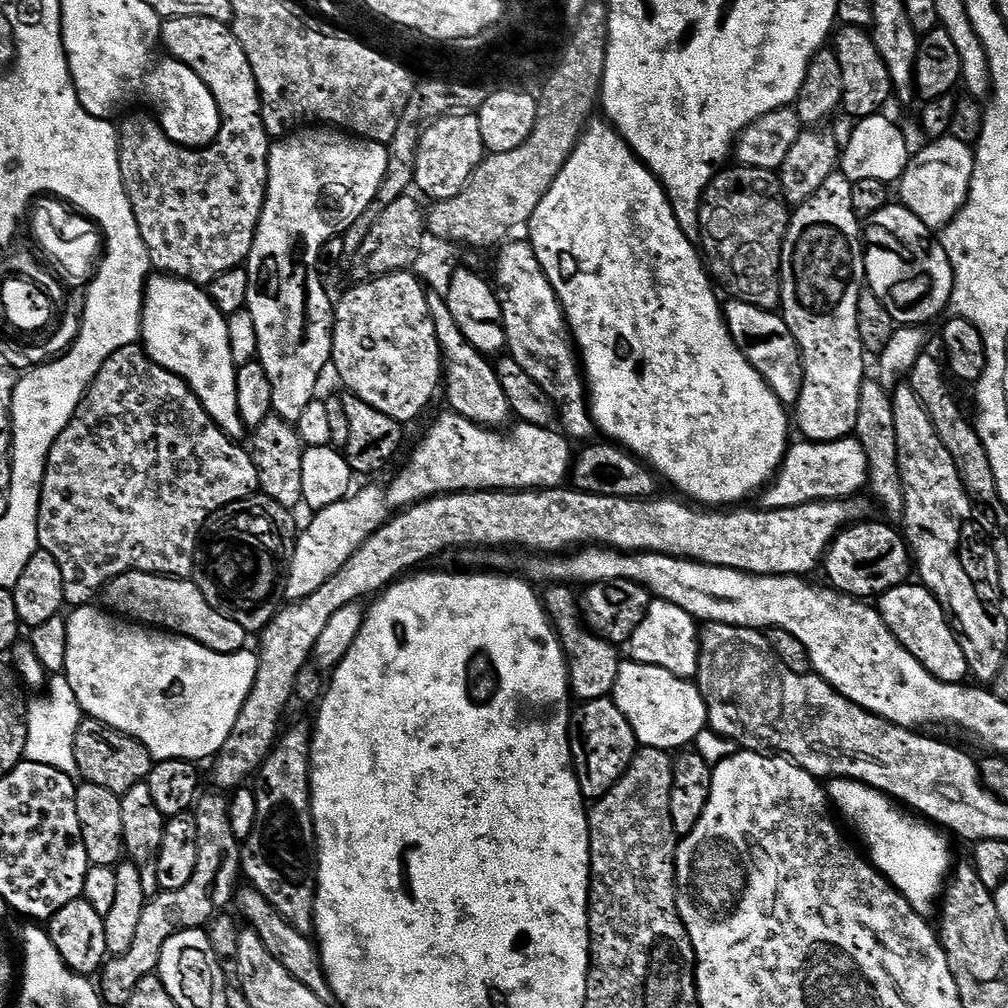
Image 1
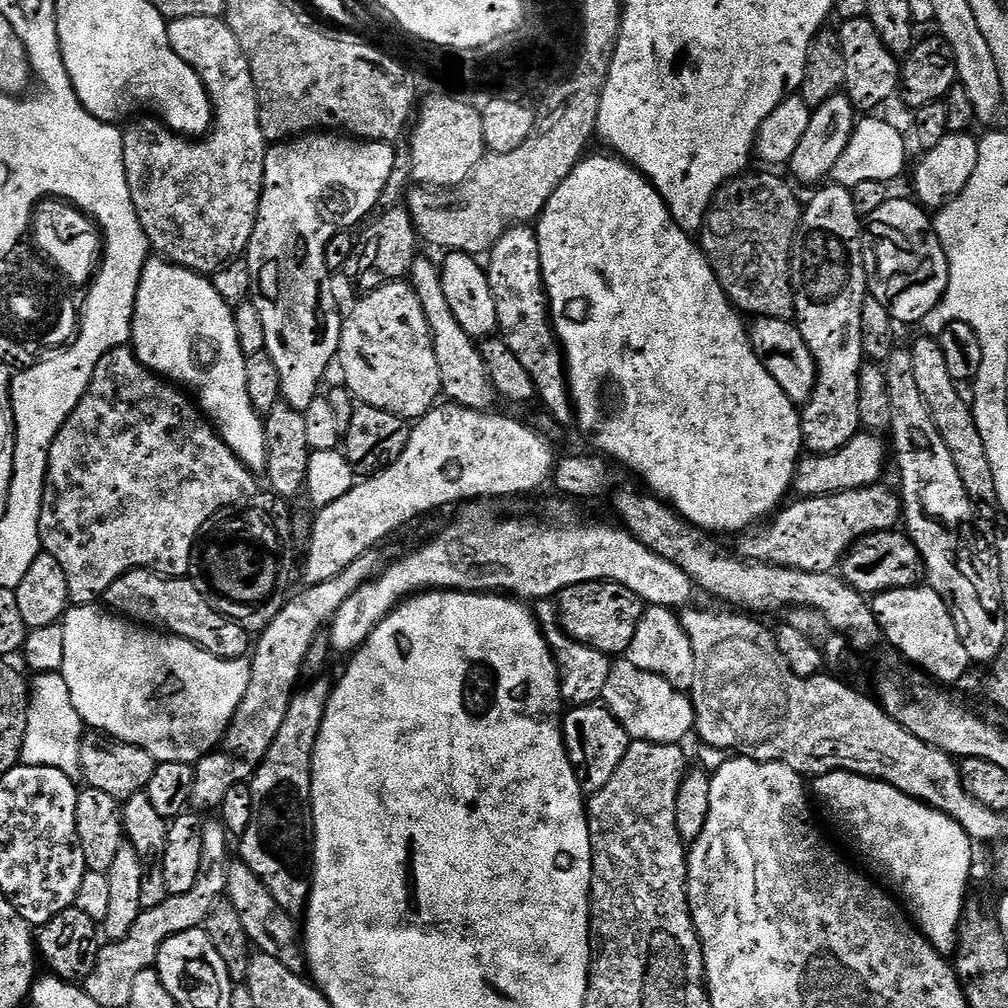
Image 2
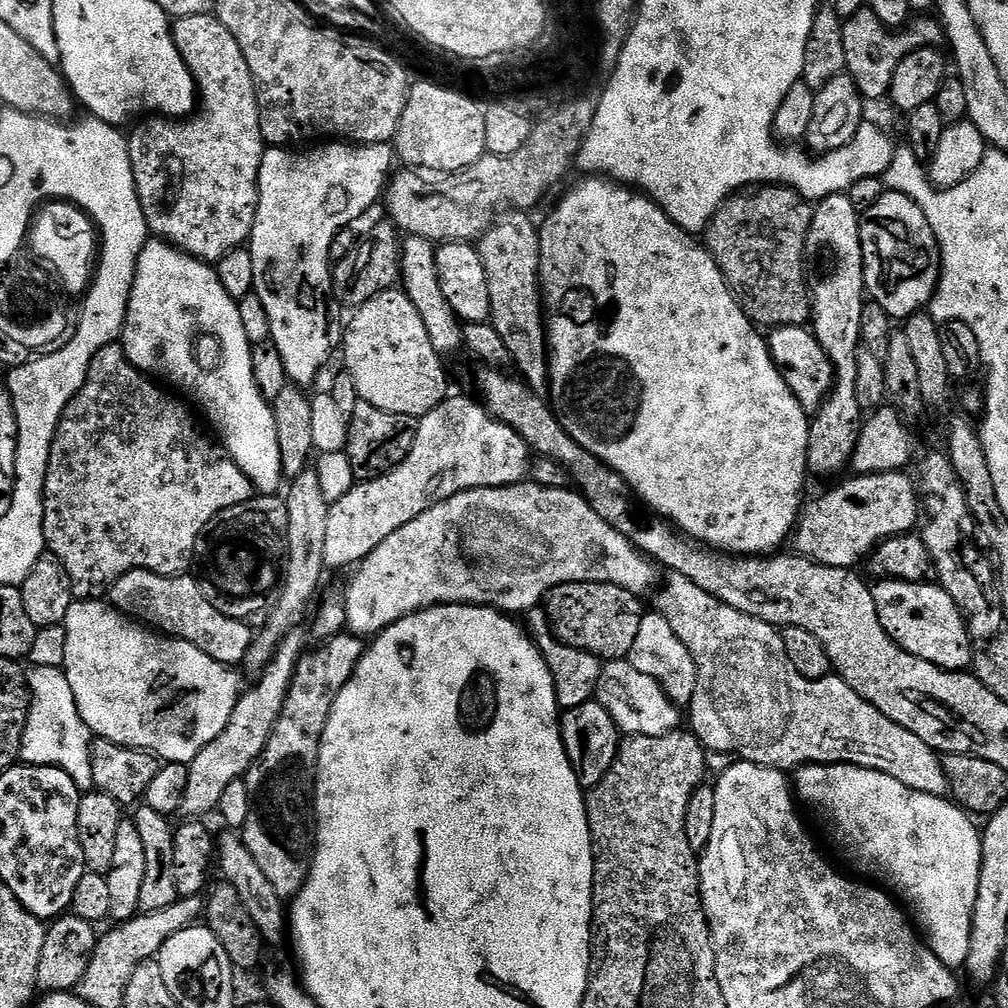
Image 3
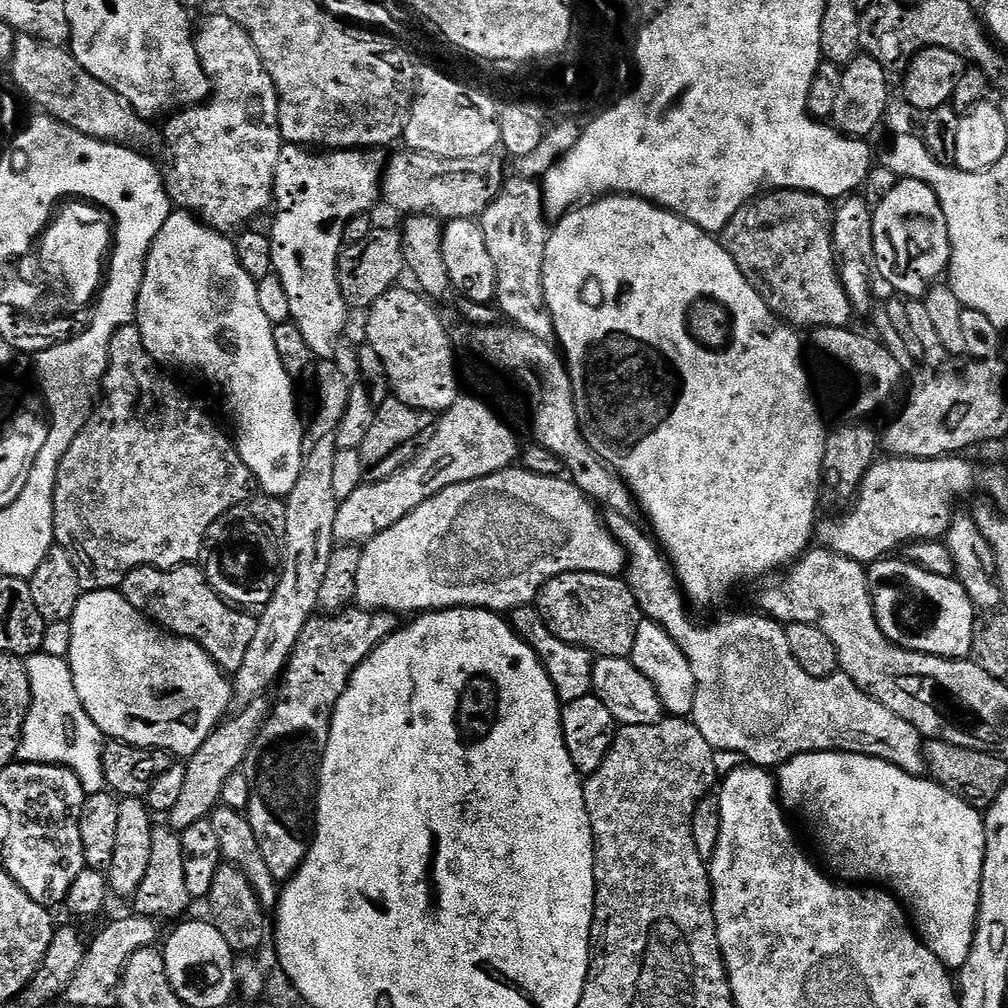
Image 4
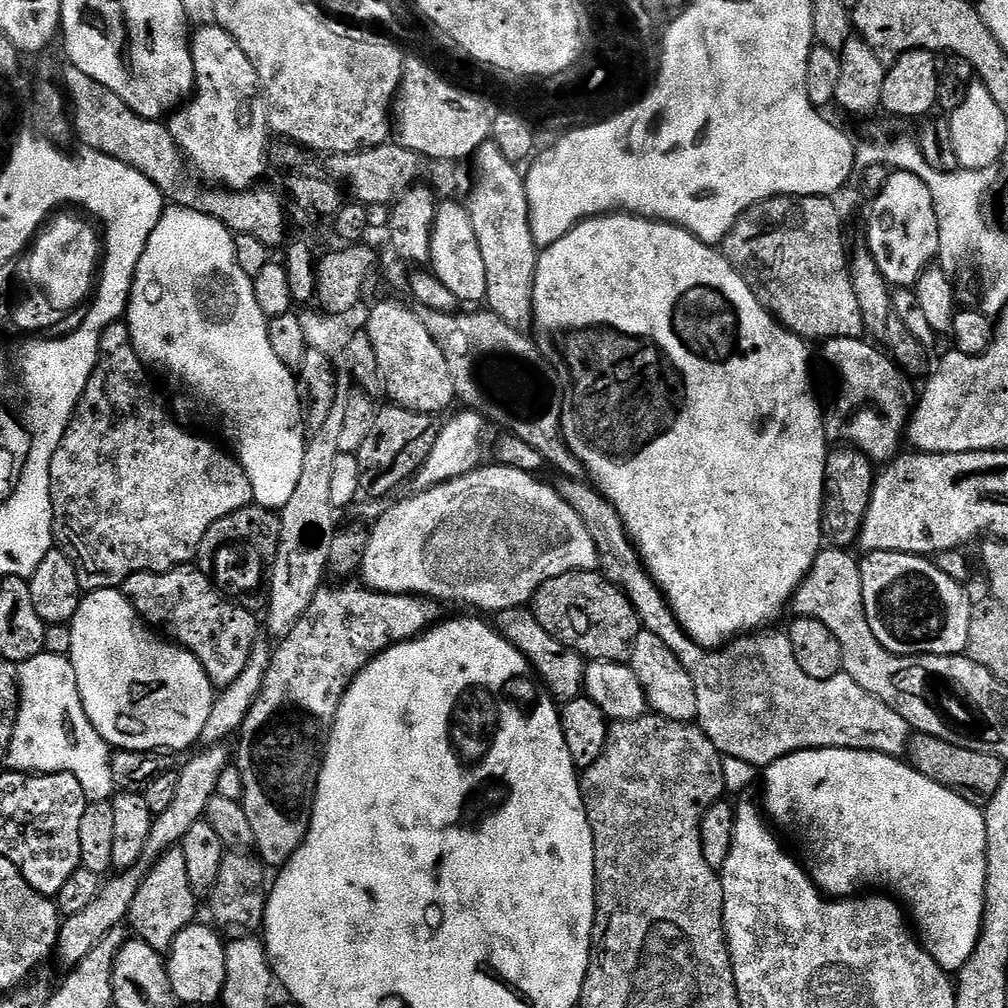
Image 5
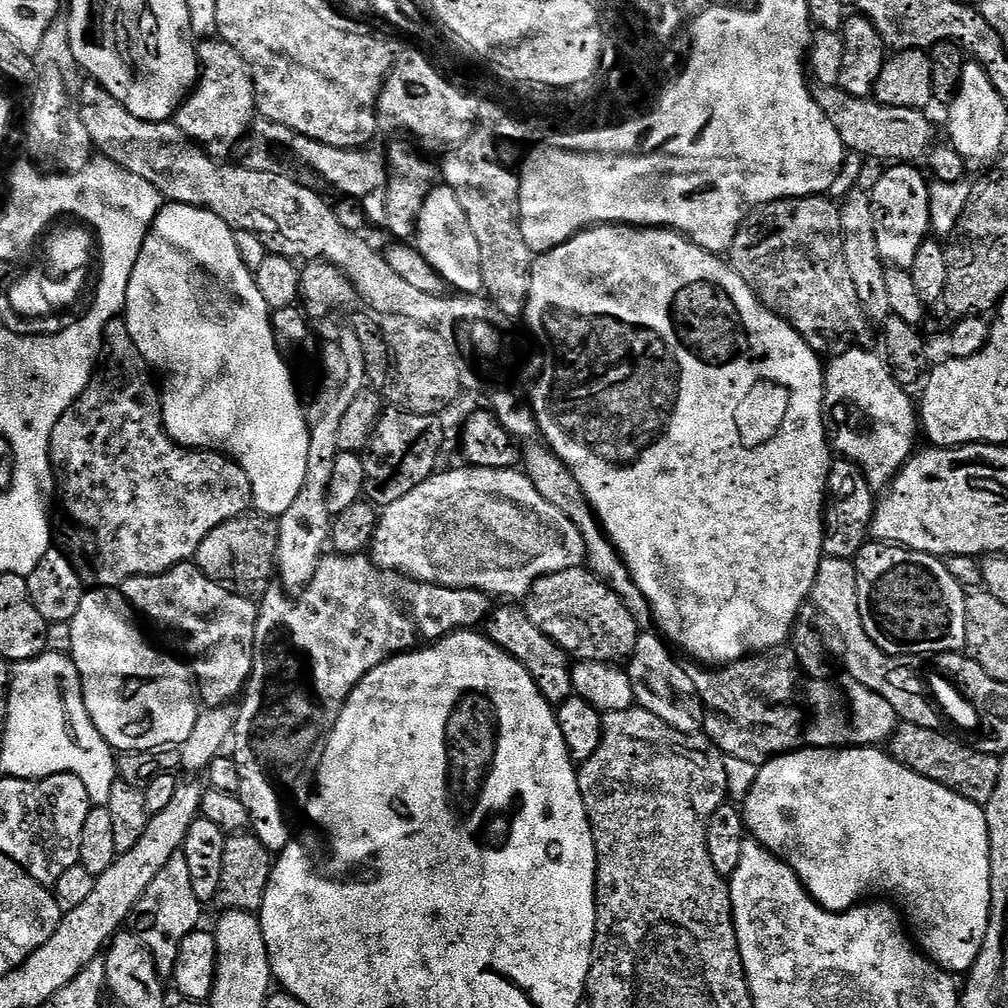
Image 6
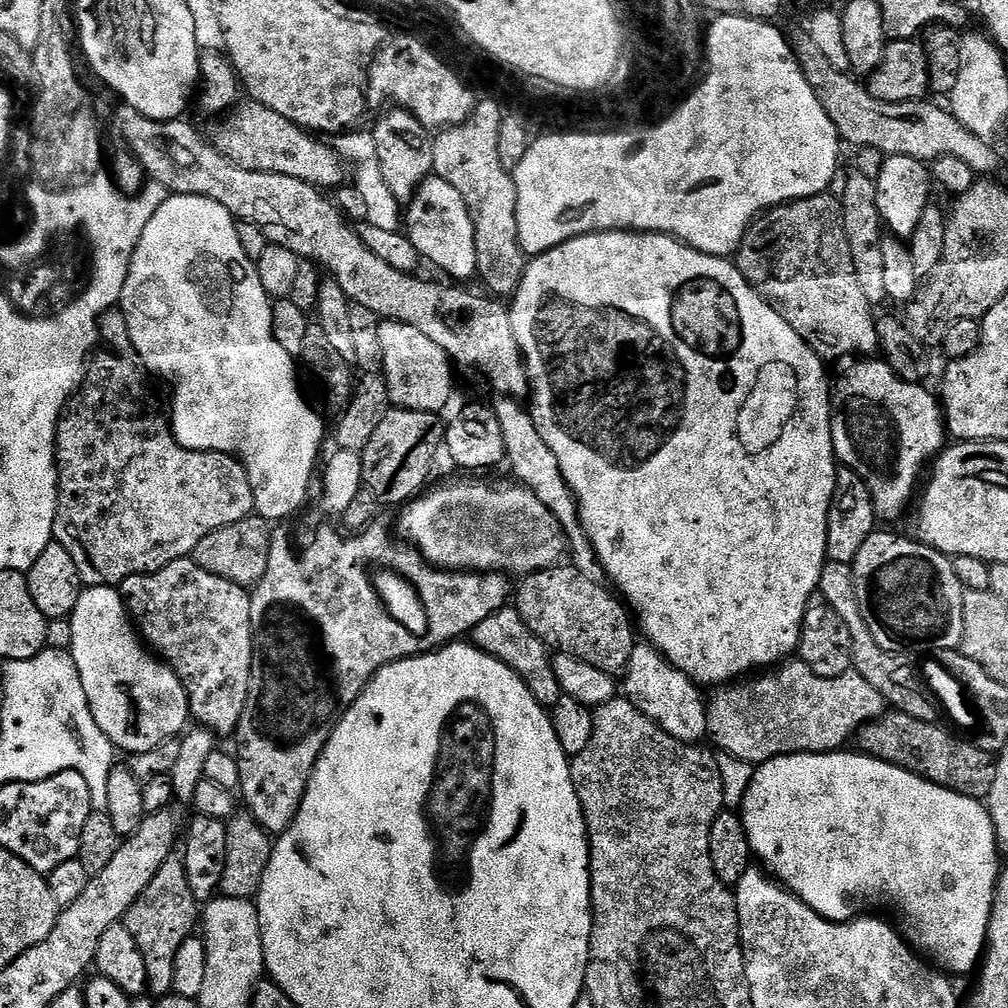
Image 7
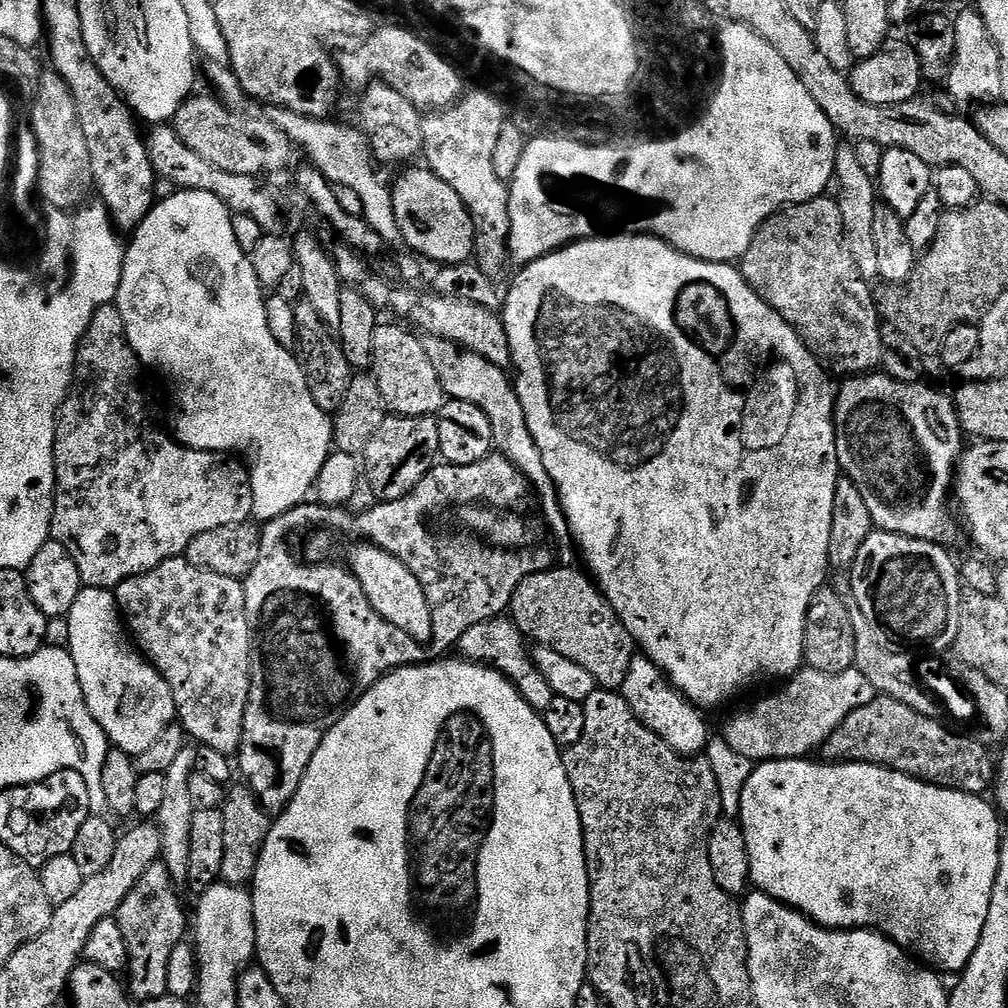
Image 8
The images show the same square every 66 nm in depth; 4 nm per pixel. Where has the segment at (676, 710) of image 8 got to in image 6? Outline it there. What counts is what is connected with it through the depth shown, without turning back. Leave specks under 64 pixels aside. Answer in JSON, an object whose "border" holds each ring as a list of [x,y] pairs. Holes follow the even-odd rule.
{"border":[[[648,630],[641,631],[632,659],[627,661],[626,671],[634,690],[634,701],[639,707],[650,710],[650,714],[658,714],[666,726],[682,734],[699,733],[704,727],[702,698],[690,678],[688,668],[672,657],[671,650],[667,648],[669,645],[661,640]]]}

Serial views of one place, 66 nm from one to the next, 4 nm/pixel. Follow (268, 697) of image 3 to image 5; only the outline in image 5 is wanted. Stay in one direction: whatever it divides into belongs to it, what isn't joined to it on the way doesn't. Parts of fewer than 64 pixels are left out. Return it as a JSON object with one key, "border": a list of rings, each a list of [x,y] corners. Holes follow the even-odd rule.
{"border":[[[224,746],[205,747],[200,750],[204,752],[198,753],[185,768],[179,769],[178,787],[174,790],[174,799],[170,801],[170,807],[162,815],[153,819],[150,838],[146,842],[142,858],[134,867],[113,875],[111,877],[113,880],[109,884],[107,881],[101,887],[98,898],[94,898],[94,902],[90,902],[90,906],[86,906],[82,914],[69,916],[61,923],[60,938],[56,942],[54,952],[57,957],[60,955],[62,963],[75,966],[82,962],[90,954],[90,950],[94,950],[94,946],[98,946],[98,942],[102,942],[102,938],[110,934],[110,930],[121,927],[127,921],[130,902],[134,902],[134,894],[138,894],[140,883],[144,881],[144,877],[148,875],[156,861],[168,849],[177,847],[182,838],[186,838],[186,830],[190,830],[194,822],[204,819],[206,806],[210,798],[216,795],[218,778],[222,778],[222,770],[230,766],[230,752],[226,749]]]}

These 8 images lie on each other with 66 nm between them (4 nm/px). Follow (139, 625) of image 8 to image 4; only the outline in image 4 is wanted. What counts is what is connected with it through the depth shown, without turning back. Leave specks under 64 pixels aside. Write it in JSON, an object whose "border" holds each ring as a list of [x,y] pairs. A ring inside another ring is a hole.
{"border":[[[184,564],[181,568],[169,568],[167,570],[163,568],[135,568],[135,570],[133,570],[133,572],[131,572],[123,582],[121,582],[118,591],[124,596],[126,602],[128,602],[134,610],[138,610],[143,616],[148,617],[153,624],[159,626],[165,633],[180,636],[183,640],[193,640],[195,644],[202,646],[204,653],[207,654],[218,667],[220,667],[221,672],[225,674],[234,674],[238,670],[238,666],[242,666],[242,661],[246,658],[246,650],[250,647],[250,641],[254,638],[257,617],[255,615],[247,616],[247,614],[244,613],[247,611],[229,604],[224,597],[219,596],[217,592],[212,589],[212,585],[208,582],[208,577],[204,575],[203,571],[201,571],[199,567],[193,566],[192,564]]]}

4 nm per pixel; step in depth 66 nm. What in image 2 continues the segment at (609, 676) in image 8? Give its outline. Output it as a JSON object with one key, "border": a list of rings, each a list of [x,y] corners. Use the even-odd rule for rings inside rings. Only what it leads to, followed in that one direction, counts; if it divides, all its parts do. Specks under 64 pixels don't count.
{"border":[[[597,582],[562,590],[558,593],[558,607],[562,626],[578,642],[620,658],[627,653],[630,642],[634,642],[634,630],[638,630],[646,605],[634,590],[626,590],[626,586]]]}

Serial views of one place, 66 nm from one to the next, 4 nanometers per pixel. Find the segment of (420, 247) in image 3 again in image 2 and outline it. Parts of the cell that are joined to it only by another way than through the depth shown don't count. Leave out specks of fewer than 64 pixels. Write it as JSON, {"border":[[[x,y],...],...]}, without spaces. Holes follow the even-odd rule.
{"border":[[[417,258],[412,262],[410,283],[414,294],[418,294],[418,302],[422,302],[422,314],[426,314],[426,322],[430,326],[430,334],[434,342],[434,358],[438,358],[438,374],[440,390],[445,401],[457,404],[470,410],[487,412],[498,400],[496,387],[490,382],[490,374],[486,374],[486,362],[482,362],[480,345],[462,326],[458,318],[454,318],[454,310],[450,310],[450,302],[442,290],[442,278],[437,261]]]}

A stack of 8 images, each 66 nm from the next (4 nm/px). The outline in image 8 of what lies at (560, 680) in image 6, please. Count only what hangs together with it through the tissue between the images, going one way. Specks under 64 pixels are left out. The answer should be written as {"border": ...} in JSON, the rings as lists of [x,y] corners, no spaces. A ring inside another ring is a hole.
{"border":[[[511,615],[495,616],[486,622],[478,622],[478,626],[466,630],[466,634],[458,638],[455,651],[469,664],[481,664],[482,667],[493,668],[495,672],[505,676],[536,712],[543,714],[546,706],[554,702],[556,697],[554,690],[550,690],[550,682],[546,682],[542,670],[538,670],[530,651],[529,641],[522,634],[522,630],[518,630]]]}

